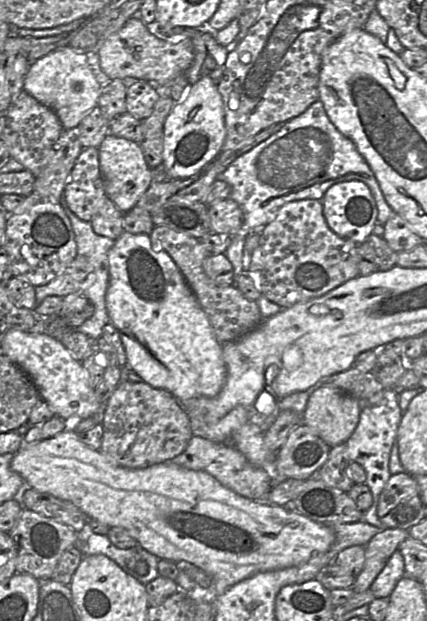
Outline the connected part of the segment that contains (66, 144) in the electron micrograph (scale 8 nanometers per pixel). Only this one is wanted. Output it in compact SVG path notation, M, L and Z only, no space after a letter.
M79 126L64 130L52 147L52 158L34 181L34 193L58 203L67 178L83 147L79 141Z

